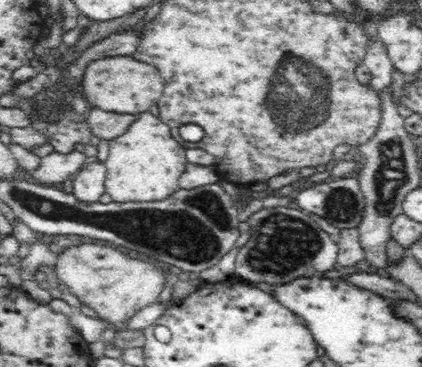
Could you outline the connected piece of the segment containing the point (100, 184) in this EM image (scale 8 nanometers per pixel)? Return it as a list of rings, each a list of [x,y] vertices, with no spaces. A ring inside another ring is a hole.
[[[94,161],[86,164],[70,177],[73,182],[74,195],[84,202],[96,202],[97,198],[105,192],[106,173],[106,166],[103,162]]]

